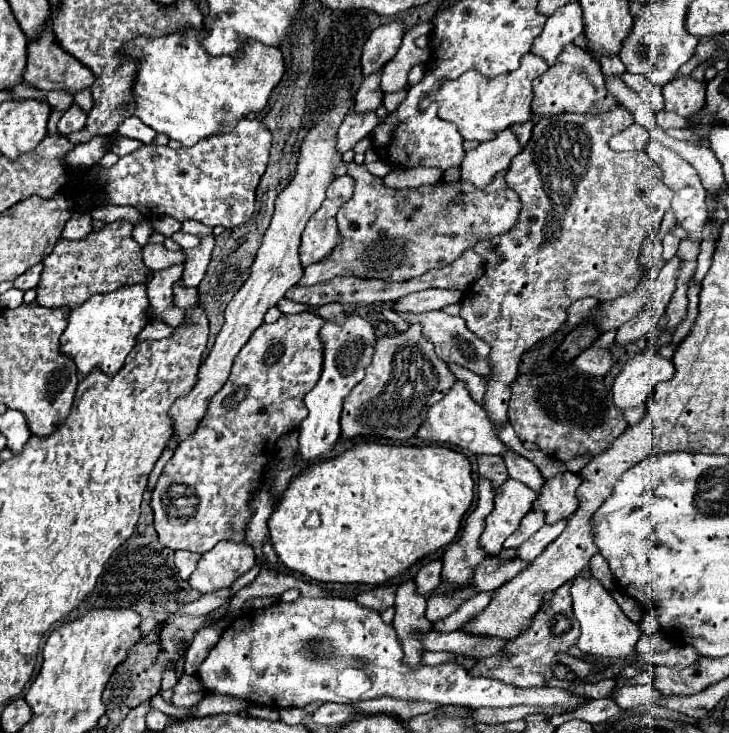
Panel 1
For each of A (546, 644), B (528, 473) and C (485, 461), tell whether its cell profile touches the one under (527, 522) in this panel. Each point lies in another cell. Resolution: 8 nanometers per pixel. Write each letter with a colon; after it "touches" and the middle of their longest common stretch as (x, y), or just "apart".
A: apart
B: apart
C: apart

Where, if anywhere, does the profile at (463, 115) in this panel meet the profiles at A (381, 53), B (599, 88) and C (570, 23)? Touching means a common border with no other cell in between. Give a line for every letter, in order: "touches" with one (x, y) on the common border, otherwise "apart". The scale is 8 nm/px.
A: apart
B: touches (533, 91)
C: touches (540, 57)

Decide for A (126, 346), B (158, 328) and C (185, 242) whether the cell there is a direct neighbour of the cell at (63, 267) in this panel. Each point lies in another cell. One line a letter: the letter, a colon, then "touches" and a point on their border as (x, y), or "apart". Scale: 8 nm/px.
A: touches (108, 292)
B: apart
C: apart

